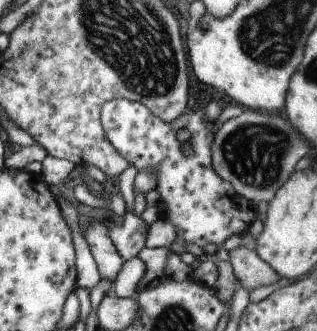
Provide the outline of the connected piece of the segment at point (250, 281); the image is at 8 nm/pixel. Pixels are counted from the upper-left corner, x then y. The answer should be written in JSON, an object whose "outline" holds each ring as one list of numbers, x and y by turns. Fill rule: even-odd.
{"outline":[[235,248,228,253,226,262,231,266,234,278,248,292,278,280,275,272,259,259,254,250]]}

